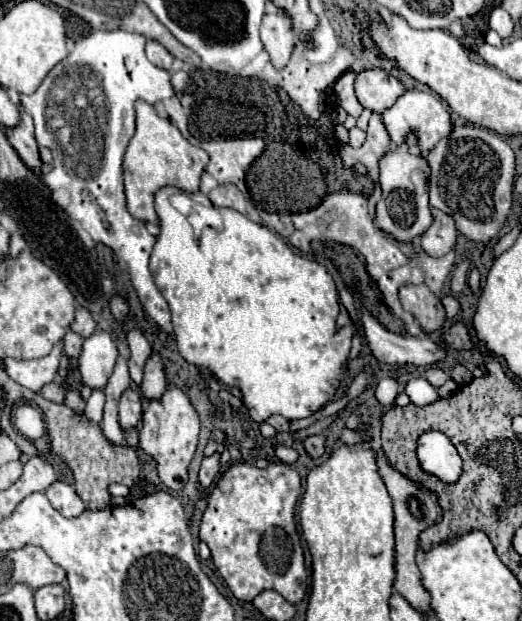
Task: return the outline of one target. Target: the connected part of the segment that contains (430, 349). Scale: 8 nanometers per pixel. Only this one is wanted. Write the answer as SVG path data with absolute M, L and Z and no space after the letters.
M368 311L360 315L370 353L388 365L434 365L446 351L428 337L408 337L384 329Z

